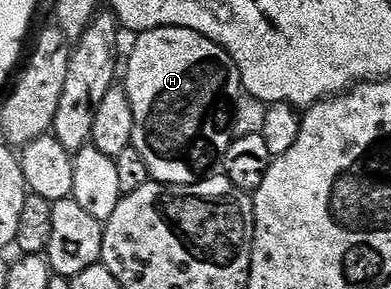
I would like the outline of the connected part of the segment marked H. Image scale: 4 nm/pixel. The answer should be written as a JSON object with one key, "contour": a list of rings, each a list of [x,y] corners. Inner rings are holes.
{"contour":[[[161,27],[160,29],[150,29],[148,33],[138,34],[133,53],[127,59],[125,88],[129,95],[129,103],[133,107],[133,115],[129,118],[133,123],[133,139],[131,144],[137,147],[137,151],[141,151],[141,155],[145,159],[145,167],[149,167],[154,180],[161,182],[163,185],[193,184],[194,181],[200,180],[208,171],[214,170],[211,169],[214,165],[216,168],[217,162],[232,143],[231,112],[235,110],[237,99],[244,92],[243,80],[239,74],[237,63],[233,63],[231,56],[220,45],[213,43],[213,39],[205,39],[205,35],[185,27]]]}

